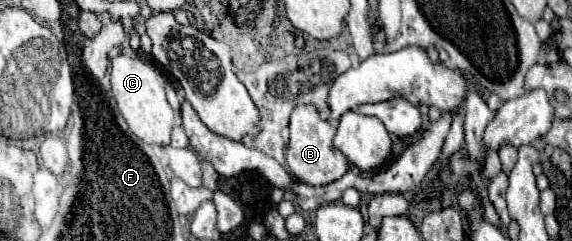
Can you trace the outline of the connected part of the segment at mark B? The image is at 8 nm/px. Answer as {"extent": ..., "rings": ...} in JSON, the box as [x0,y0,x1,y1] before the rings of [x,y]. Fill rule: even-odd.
{"extent":[286,105,348,185],"rings":[[[310,105],[296,107],[290,117],[290,141],[288,141],[288,153],[286,153],[286,165],[290,173],[308,185],[328,185],[340,179],[348,171],[348,161],[332,145],[334,135],[336,135],[336,129],[328,121],[320,119],[314,107]]]}

